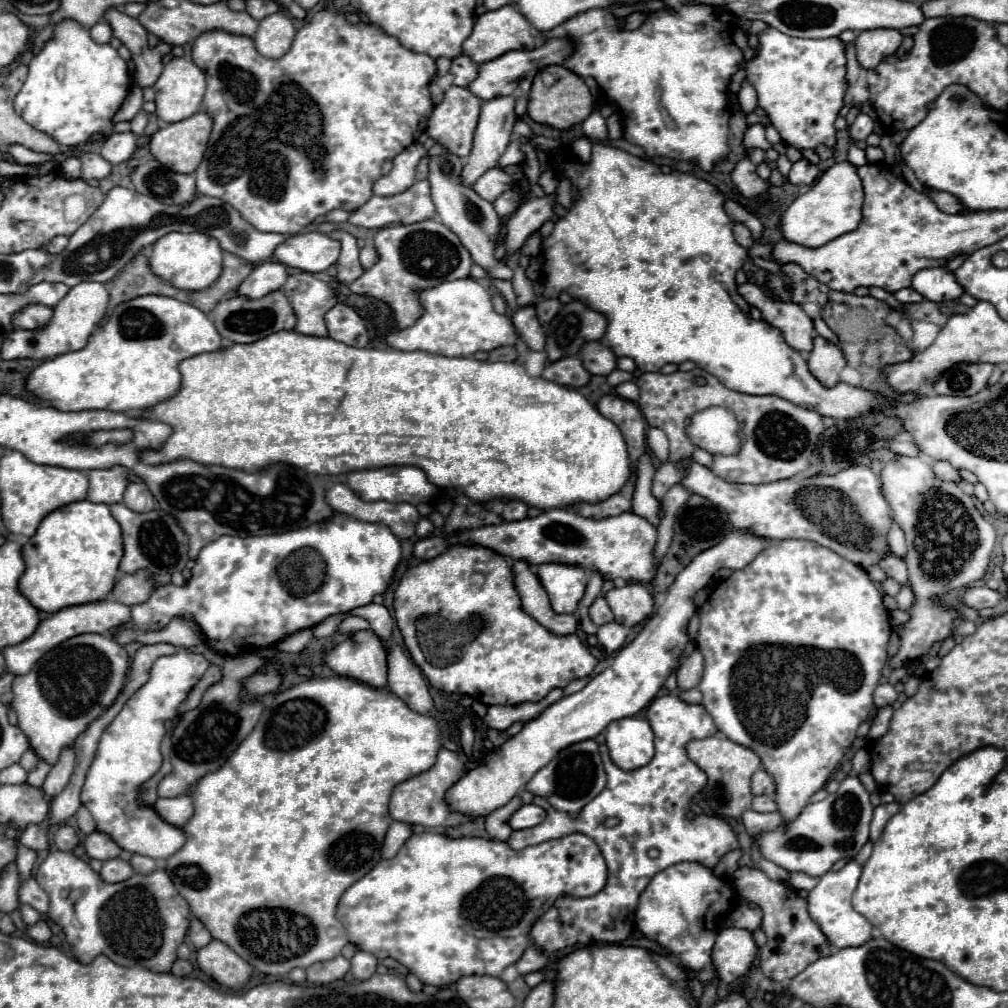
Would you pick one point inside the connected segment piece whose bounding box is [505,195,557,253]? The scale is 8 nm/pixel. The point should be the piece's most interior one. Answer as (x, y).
(532, 214)

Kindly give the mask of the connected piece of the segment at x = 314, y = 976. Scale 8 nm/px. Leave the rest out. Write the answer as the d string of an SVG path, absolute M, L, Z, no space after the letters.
M339 955L331 961L323 961L323 963L315 963L307 969L307 981L309 983L333 983L337 979L341 979L345 973L349 971L349 961Z

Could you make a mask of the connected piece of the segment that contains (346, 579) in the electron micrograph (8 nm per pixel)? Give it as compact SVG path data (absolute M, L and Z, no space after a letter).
M335 515L333 519L325 519L325 521L319 521L319 523L313 523L305 529L293 529L293 531L287 531L287 533L273 533L273 535L261 535L261 537L229 537L229 535L223 535L219 537L215 543L209 543L205 545L197 559L195 559L195 567L191 569L191 579L183 585L183 587L177 587L173 583L169 585L161 585L155 589L153 597L147 601L147 603L141 603L141 605L135 605L131 607L131 619L119 627L111 627L109 629L109 635L117 635L119 629L141 629L141 631L155 631L155 629L163 629L169 625L169 621L173 617L185 617L189 615L201 629L203 637L205 637L205 643L217 651L219 655L223 657L231 657L231 655L241 655L241 653L255 653L255 651L261 651L261 649L267 649L267 647L273 647L277 645L281 639L301 631L301 629L311 629L315 625L319 625L323 619L331 617L331 615L339 615L339 613L349 613L351 609L355 607L361 607L361 605L367 605L371 603L371 599L375 595L381 595L385 593L385 589L389 587L389 581L395 573L395 567L401 559L401 547L399 547L399 541L397 537L387 531L387 527L383 527L381 523L363 523L363 521L357 521L353 517L347 517L347 515Z

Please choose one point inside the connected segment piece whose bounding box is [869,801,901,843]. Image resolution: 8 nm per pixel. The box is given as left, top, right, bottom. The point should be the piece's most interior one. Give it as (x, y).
(883, 812)

